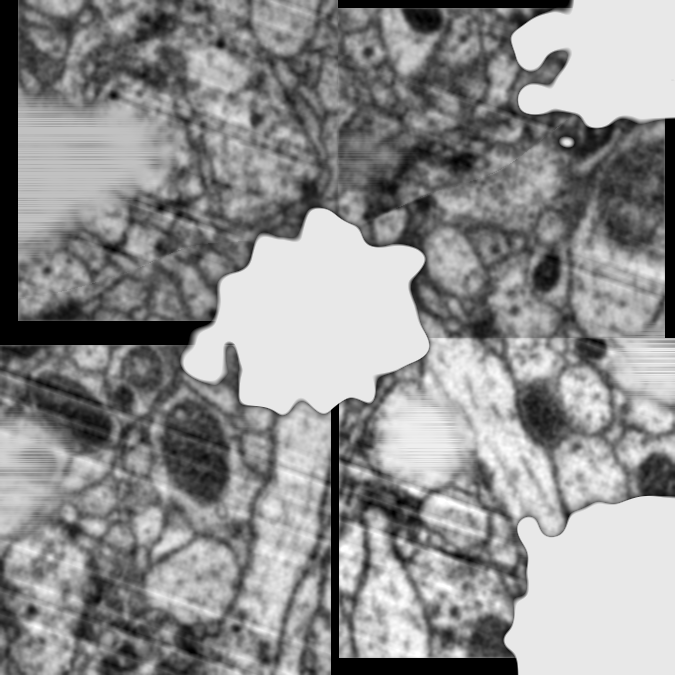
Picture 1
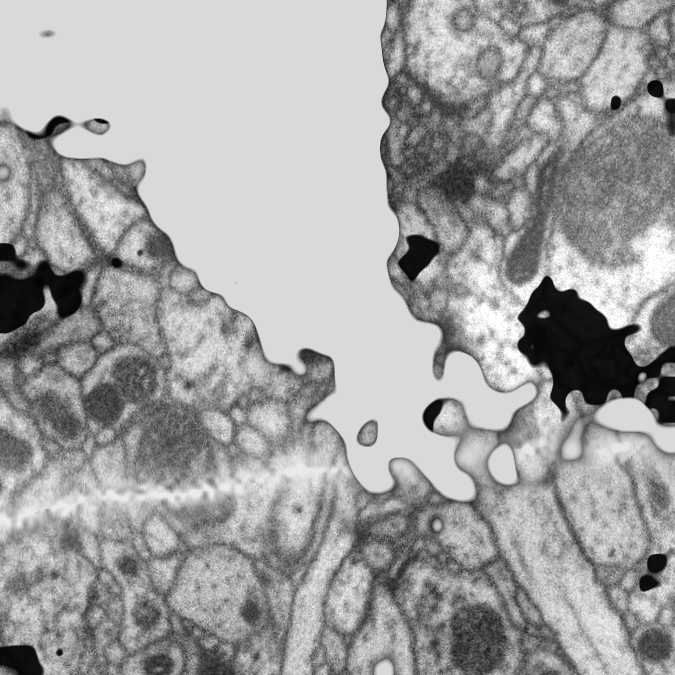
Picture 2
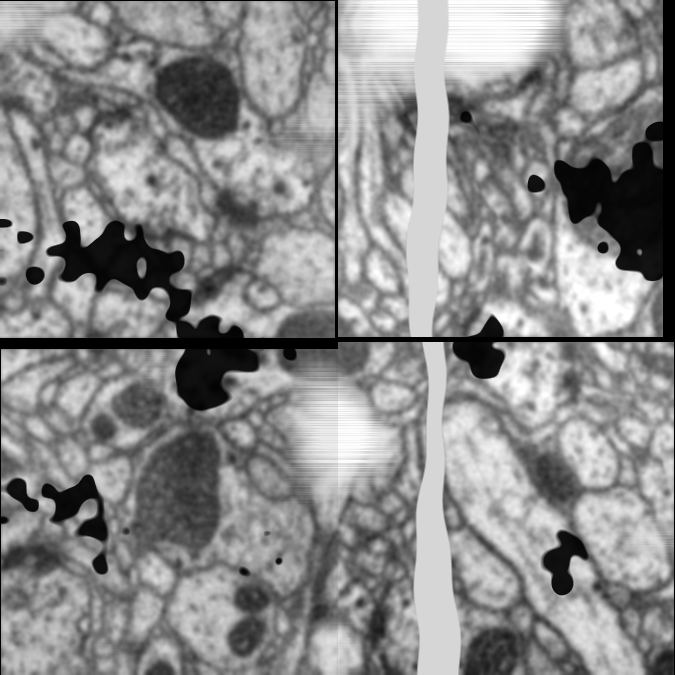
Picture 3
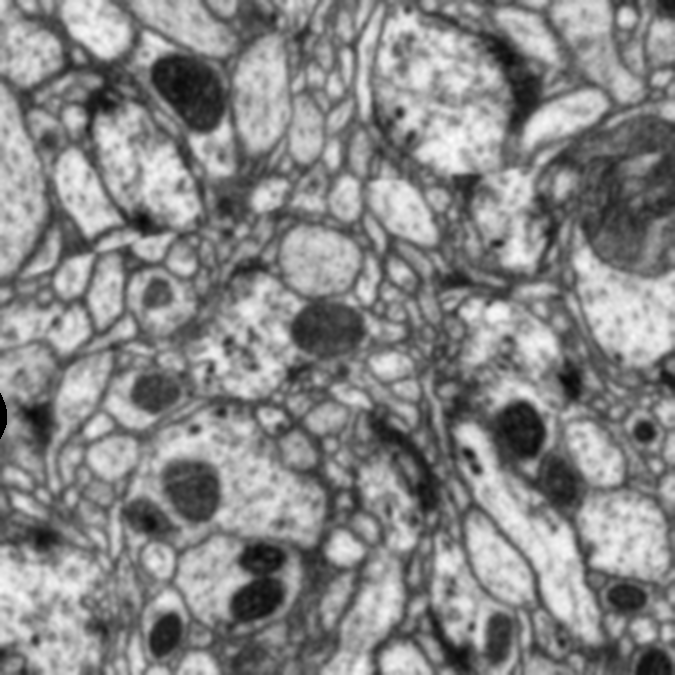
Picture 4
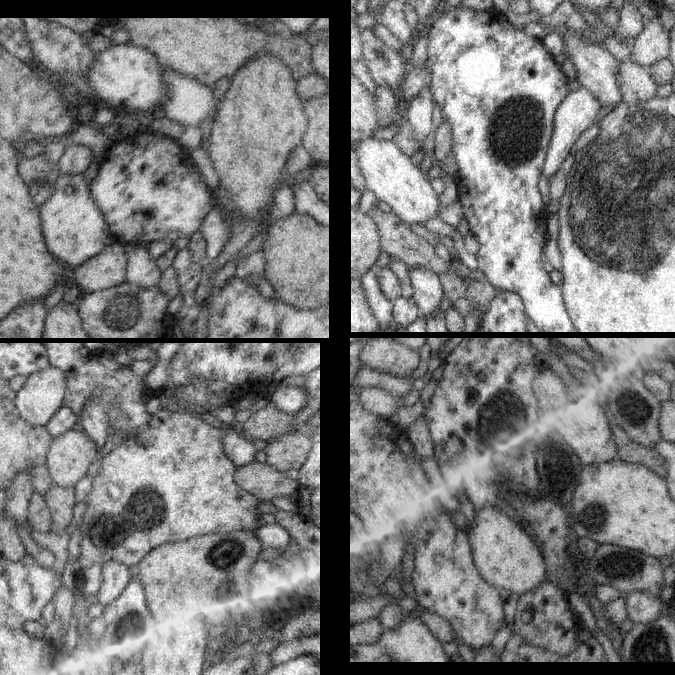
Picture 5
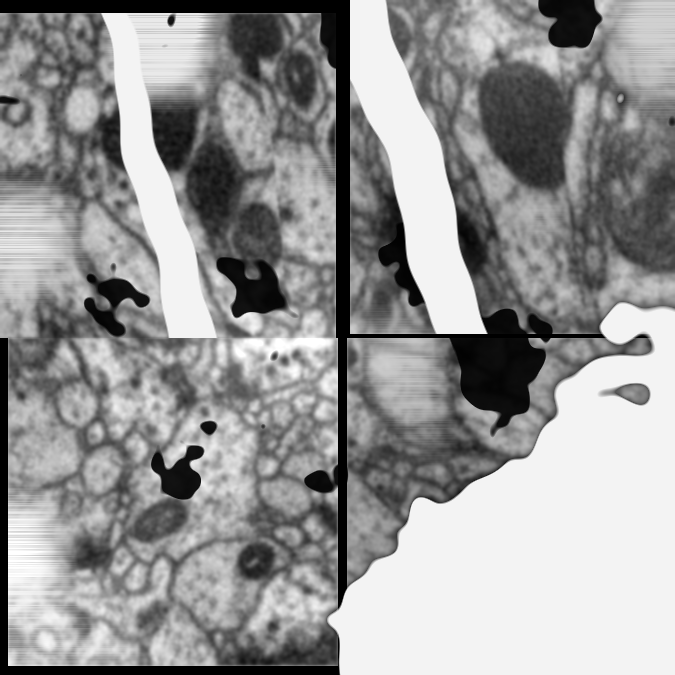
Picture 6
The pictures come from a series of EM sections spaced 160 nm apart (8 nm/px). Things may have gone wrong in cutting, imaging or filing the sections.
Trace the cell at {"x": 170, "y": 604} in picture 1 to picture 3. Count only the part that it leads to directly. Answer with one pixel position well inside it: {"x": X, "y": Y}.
{"x": 227, "y": 621}

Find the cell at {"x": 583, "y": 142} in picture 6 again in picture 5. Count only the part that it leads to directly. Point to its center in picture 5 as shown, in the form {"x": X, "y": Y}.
{"x": 577, "y": 110}

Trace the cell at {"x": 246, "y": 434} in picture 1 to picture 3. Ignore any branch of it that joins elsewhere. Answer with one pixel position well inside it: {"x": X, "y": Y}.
{"x": 269, "y": 481}

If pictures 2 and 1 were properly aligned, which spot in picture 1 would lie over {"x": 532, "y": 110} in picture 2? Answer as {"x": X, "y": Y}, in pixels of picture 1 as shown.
{"x": 512, "y": 128}

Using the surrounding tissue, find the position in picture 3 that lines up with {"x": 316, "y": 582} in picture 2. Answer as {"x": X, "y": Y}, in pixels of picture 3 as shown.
{"x": 298, "y": 615}

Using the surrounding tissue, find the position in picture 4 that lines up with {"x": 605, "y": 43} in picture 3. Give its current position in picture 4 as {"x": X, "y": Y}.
{"x": 585, "y": 59}

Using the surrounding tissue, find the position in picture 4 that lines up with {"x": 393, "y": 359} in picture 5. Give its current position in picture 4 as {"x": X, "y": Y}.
{"x": 389, "y": 361}

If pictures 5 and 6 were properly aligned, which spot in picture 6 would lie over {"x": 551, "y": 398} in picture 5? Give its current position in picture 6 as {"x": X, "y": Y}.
{"x": 237, "y": 70}

